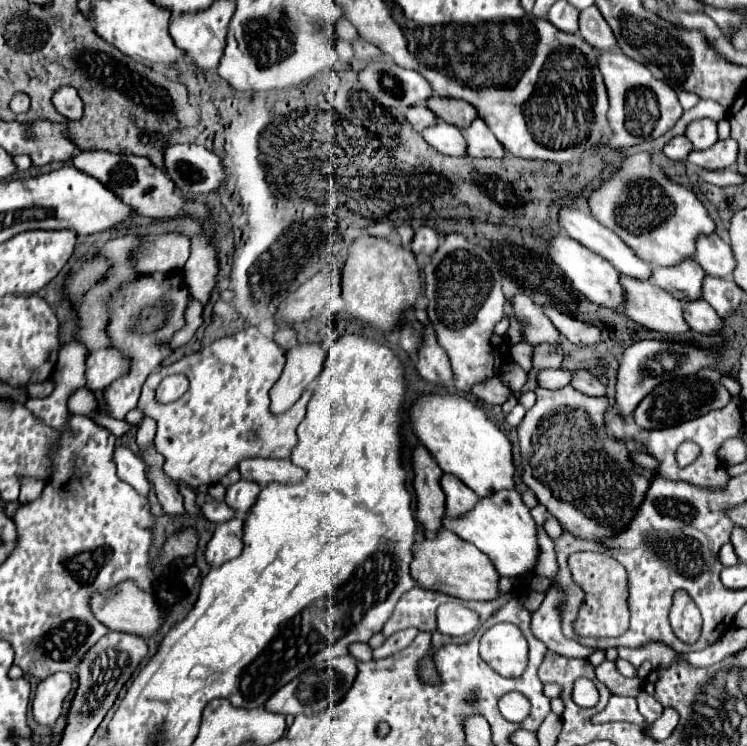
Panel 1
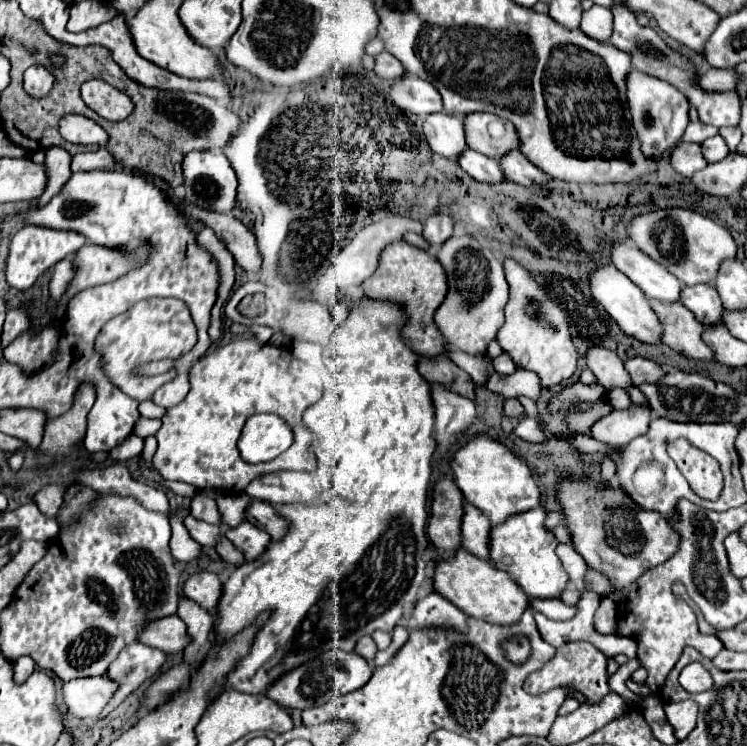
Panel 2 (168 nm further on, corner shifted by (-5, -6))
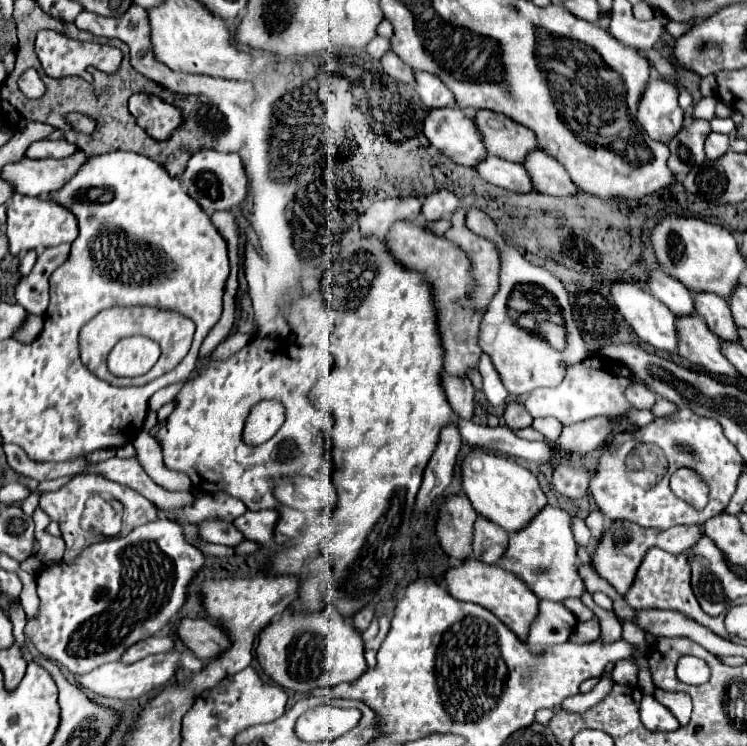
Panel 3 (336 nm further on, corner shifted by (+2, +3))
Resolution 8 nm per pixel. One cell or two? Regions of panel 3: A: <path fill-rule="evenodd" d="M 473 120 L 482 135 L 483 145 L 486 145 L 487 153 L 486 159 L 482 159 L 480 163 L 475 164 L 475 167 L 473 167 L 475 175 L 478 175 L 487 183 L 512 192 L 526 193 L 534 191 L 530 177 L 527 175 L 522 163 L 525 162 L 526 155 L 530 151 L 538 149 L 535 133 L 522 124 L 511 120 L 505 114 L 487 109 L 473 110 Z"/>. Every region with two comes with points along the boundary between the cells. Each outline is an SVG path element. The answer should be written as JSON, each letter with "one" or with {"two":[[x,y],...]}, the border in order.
{"A":{"two":[[487,154],[504,159],[521,163]]}}

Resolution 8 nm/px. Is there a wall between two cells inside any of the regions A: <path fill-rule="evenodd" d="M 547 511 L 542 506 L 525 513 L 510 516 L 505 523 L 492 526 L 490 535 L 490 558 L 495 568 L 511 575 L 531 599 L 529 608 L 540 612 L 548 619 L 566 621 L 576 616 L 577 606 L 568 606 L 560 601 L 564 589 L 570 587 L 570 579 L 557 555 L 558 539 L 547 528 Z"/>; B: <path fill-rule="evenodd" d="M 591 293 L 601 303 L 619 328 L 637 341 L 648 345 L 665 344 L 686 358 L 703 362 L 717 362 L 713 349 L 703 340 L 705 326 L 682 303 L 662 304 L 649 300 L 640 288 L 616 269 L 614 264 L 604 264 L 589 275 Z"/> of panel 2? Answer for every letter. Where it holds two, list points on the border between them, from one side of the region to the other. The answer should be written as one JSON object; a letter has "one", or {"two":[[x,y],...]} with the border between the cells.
{"A":{"two":[[558,598],[544,599],[531,599]]},"B":{"two":[[649,300],[649,306],[659,318],[662,326],[661,343]]}}

